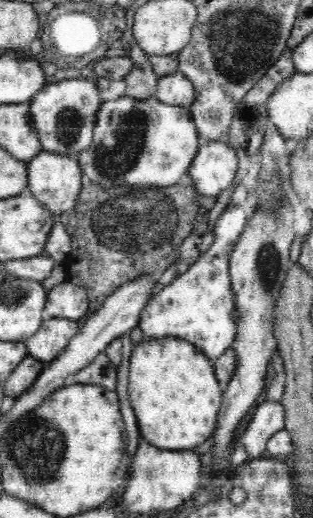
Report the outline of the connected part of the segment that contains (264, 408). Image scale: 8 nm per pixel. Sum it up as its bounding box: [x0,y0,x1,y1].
[236,401,284,460]

